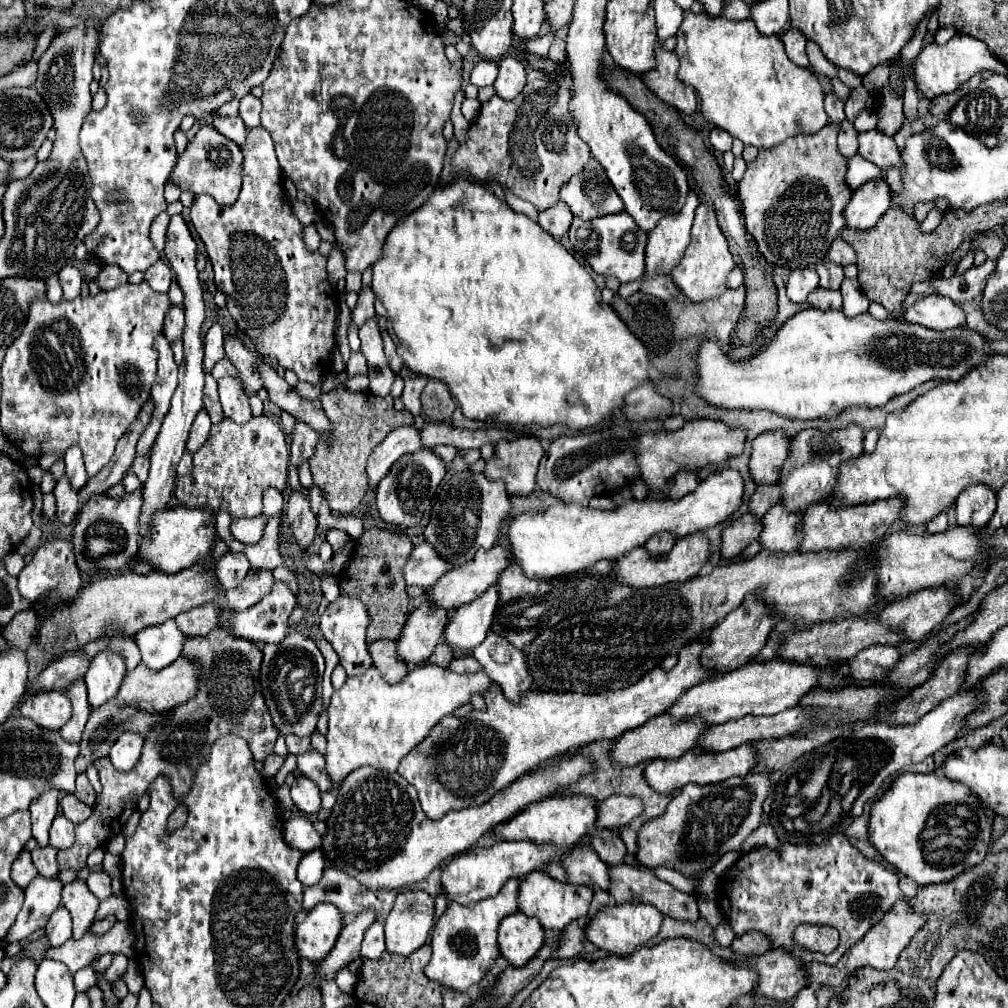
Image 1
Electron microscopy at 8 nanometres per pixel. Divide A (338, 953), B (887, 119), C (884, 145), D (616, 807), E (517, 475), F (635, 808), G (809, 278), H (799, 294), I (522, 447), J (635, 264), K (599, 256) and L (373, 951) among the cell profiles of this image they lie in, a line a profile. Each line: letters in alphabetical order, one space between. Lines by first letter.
A
B
C
D F
E I
G H
J K
L

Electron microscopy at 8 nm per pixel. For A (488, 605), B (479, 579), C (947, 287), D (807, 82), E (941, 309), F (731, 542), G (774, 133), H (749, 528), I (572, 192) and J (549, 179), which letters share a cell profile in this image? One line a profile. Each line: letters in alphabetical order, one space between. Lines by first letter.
A
B
C
D G
E
F H
I
J

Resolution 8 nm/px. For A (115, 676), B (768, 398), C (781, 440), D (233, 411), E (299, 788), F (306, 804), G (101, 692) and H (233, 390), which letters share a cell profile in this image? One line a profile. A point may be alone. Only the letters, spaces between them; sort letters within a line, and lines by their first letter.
A G
B
C
D H
E F

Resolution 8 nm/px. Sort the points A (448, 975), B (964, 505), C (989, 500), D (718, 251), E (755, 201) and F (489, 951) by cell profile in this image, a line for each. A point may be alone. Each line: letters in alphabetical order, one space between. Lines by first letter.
A F
B C
D
E

